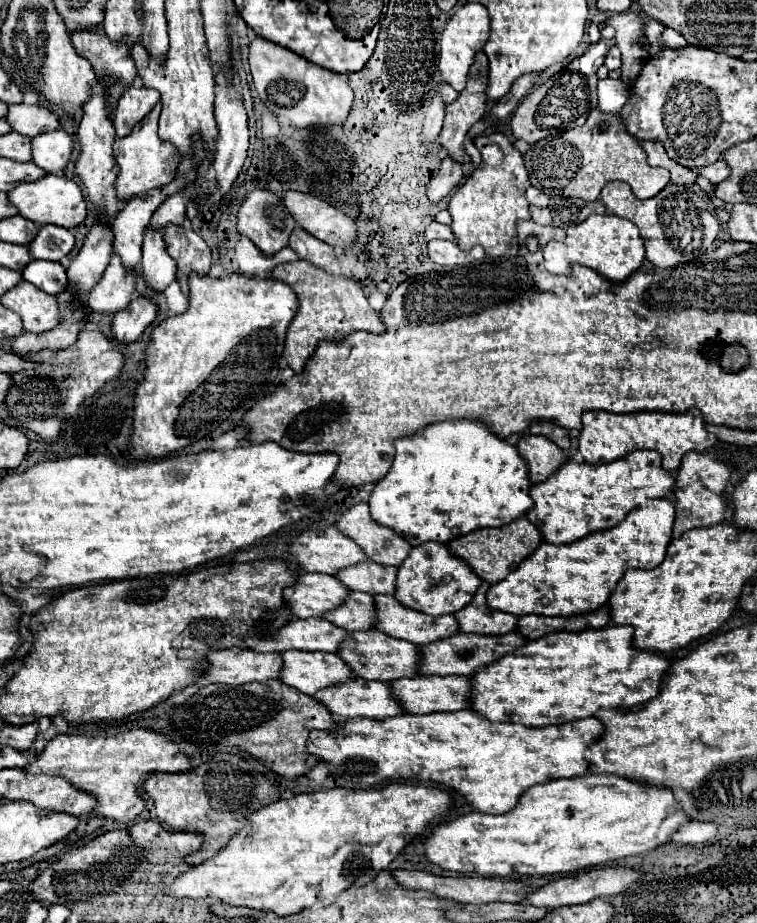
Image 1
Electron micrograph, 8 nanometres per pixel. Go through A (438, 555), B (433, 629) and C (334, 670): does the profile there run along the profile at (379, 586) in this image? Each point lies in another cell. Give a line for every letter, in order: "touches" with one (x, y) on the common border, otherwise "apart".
A: touches (395, 580)
B: touches (383, 593)
C: apart

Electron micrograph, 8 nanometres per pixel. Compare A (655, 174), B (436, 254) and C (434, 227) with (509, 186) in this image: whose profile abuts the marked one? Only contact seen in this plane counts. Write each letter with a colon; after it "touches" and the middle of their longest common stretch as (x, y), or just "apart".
A: touches (526, 170)
B: touches (471, 248)
C: touches (452, 232)

